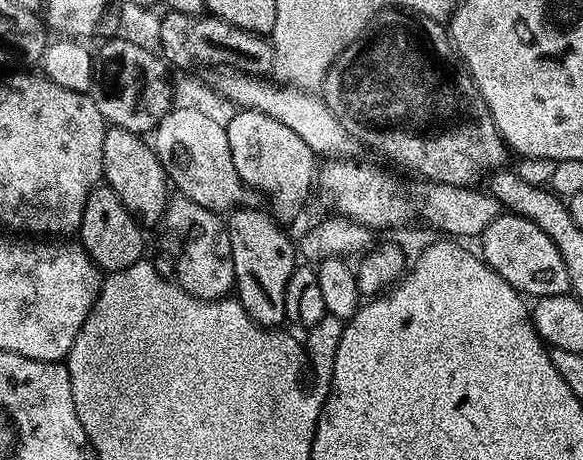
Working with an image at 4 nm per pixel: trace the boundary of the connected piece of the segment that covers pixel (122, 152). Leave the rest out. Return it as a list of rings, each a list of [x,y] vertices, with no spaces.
[[[108,126],[103,146],[103,179],[121,197],[128,211],[140,224],[158,224],[167,212],[169,180],[161,161],[146,138],[129,133],[120,127]]]

